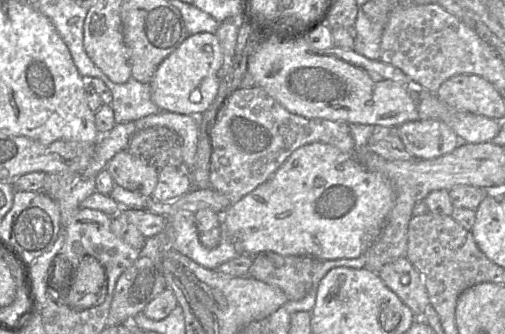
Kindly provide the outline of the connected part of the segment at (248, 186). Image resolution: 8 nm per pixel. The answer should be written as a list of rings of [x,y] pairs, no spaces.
[[[259,86],[239,87],[227,97],[211,128],[210,140],[210,188],[227,196],[231,204],[267,181],[301,146],[321,142],[355,154],[349,123],[291,113]]]

